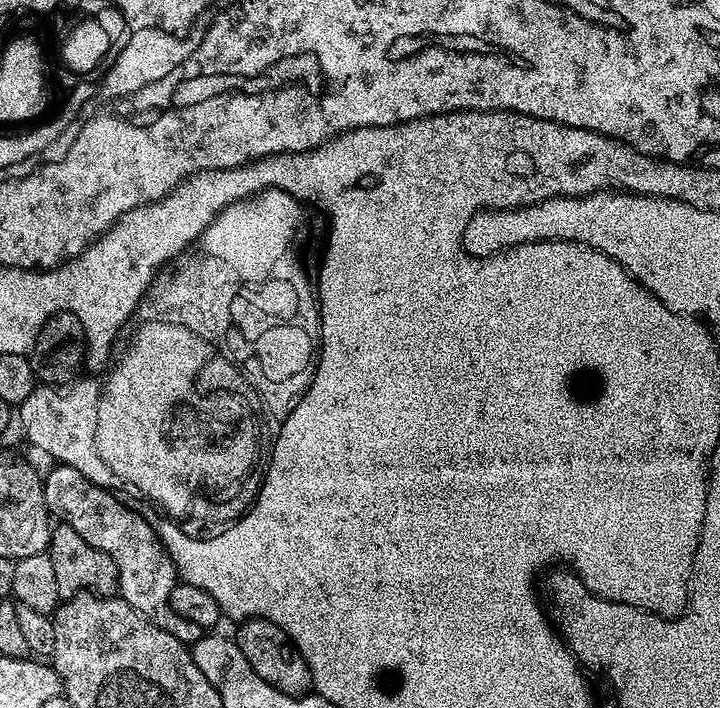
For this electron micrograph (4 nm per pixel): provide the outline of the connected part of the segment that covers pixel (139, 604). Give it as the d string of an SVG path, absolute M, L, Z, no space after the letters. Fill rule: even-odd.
M57 463L52 467L56 468L50 469L48 476L46 472L42 480L44 501L49 513L57 521L78 530L78 534L82 534L90 546L102 549L110 554L112 560L119 562L119 599L125 600L130 607L138 610L138 614L154 622L154 626L166 630L166 634L174 634L174 638L183 644L195 644L206 630L202 626L194 626L194 622L182 618L182 614L176 614L174 606L170 604L170 592L178 582L178 573L168 559L168 552L158 538L156 529L146 522L135 507L127 508L115 491L98 487L74 470L74 466Z

